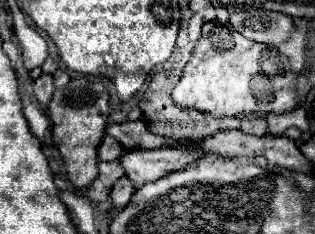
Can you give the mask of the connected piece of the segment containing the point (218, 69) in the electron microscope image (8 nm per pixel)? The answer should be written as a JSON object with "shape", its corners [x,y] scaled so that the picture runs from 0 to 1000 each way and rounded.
{"shape":[[[648,94],[641,154],[622,179],[610,248],[552,376],[552,436],[578,462],[673,479],[679,496],[756,496],[819,479],[924,474],[940,453],[940,325],[914,256],[870,197],[819,188],[775,162],[724,94]]]}

